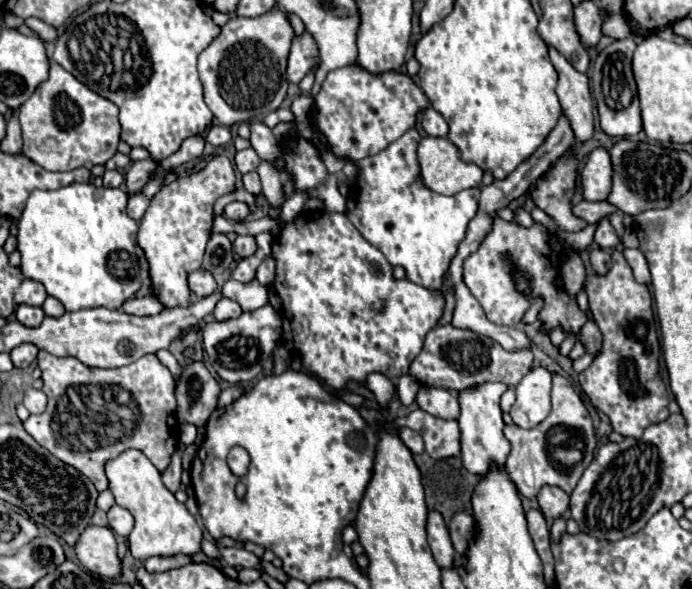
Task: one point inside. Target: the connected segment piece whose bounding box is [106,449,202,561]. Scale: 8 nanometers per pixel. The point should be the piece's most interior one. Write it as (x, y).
(163, 526)

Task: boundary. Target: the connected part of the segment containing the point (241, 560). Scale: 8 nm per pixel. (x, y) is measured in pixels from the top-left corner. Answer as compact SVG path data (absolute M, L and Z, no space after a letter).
M228 547L228 549L220 549L222 553L222 561L226 565L236 565L236 567L244 567L244 569L256 569L256 571L264 571L260 565L260 557L256 557L254 553L240 549L240 547Z

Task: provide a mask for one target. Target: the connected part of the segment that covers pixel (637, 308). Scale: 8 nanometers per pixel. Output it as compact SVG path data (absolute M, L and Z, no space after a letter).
M616 249L608 275L586 277L586 293L604 343L594 363L580 373L580 385L592 405L608 415L616 433L638 439L646 427L660 423L670 415L668 391L658 375L660 343L656 337L650 291L646 285L634 281L630 265L622 251Z

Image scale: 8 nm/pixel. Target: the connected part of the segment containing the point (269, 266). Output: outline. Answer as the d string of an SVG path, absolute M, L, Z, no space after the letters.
M268 255L264 259L264 263L260 263L260 267L256 271L256 279L262 285L272 285L272 281L274 281L274 259L272 259L272 255Z

